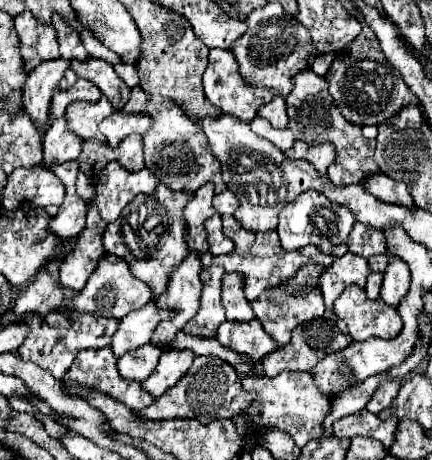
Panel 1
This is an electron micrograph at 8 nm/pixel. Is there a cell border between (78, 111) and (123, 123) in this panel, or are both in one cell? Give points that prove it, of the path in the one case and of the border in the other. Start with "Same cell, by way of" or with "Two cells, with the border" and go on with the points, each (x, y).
Two cells, with the border (101, 138), (99, 124), (105, 118), (107, 118), (107, 116), (110, 116), (114, 111)

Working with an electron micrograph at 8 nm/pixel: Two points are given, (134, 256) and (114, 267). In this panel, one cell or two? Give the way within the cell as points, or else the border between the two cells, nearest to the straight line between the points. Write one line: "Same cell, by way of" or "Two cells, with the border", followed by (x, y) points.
Two cells, with the border (107, 254), (113, 253), (125, 260), (133, 276), (145, 282), (150, 288), (153, 295), (152, 301)

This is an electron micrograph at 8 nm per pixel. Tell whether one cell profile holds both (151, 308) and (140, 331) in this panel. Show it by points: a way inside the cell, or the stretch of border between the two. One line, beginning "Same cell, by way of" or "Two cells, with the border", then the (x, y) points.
Same cell, by way of (141, 320)

